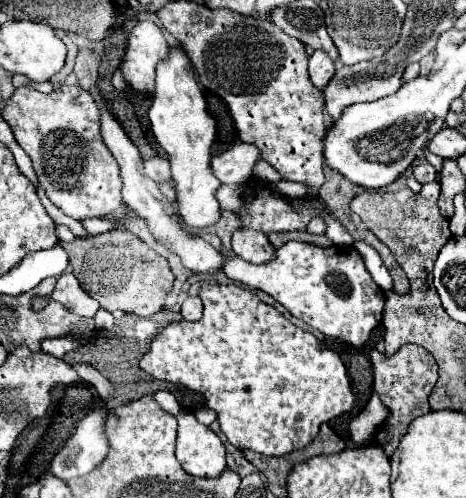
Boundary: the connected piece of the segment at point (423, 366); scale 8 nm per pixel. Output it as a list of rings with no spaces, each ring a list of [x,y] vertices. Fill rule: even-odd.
[[[405,344],[397,356],[393,358],[385,358],[383,354],[379,354],[377,350],[369,352],[369,360],[373,364],[373,378],[375,378],[375,390],[381,396],[381,402],[389,408],[391,416],[387,420],[387,424],[381,428],[383,438],[377,440],[377,444],[381,444],[387,452],[387,456],[391,456],[401,440],[401,436],[407,432],[407,426],[413,418],[427,414],[429,412],[429,394],[435,388],[437,382],[437,362],[435,358],[421,346],[415,344]]]

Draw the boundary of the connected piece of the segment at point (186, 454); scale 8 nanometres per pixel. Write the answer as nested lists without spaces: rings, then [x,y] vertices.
[[[159,390],[153,394],[157,404],[173,414],[179,422],[179,430],[177,430],[177,462],[181,464],[181,468],[185,472],[189,472],[191,476],[197,476],[197,478],[217,478],[221,476],[221,472],[225,472],[227,468],[227,462],[225,462],[225,446],[223,442],[219,440],[219,436],[215,432],[211,432],[207,426],[199,424],[195,420],[195,416],[183,408],[179,408],[175,396],[171,392],[165,392],[165,390]]]

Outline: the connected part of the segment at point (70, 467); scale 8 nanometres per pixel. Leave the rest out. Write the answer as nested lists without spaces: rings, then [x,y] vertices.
[[[101,408],[89,412],[79,424],[69,442],[53,458],[49,474],[69,482],[71,478],[89,474],[107,456],[107,436],[103,422],[107,412]]]

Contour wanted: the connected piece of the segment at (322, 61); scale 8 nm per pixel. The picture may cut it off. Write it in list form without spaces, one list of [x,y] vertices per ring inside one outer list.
[[[321,50],[313,52],[313,56],[309,58],[309,78],[311,78],[311,82],[319,90],[323,90],[325,84],[329,84],[329,80],[333,78],[333,74],[335,74],[335,64],[331,62],[331,58]]]

